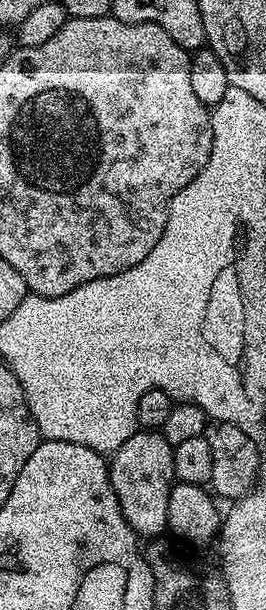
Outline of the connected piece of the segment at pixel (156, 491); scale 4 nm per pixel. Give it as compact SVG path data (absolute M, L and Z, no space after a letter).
M140 428L111 455L108 462L110 484L114 488L114 496L118 496L122 516L126 516L130 528L141 539L156 540L163 535L160 533L168 530L170 492L176 477L173 449L160 430Z

